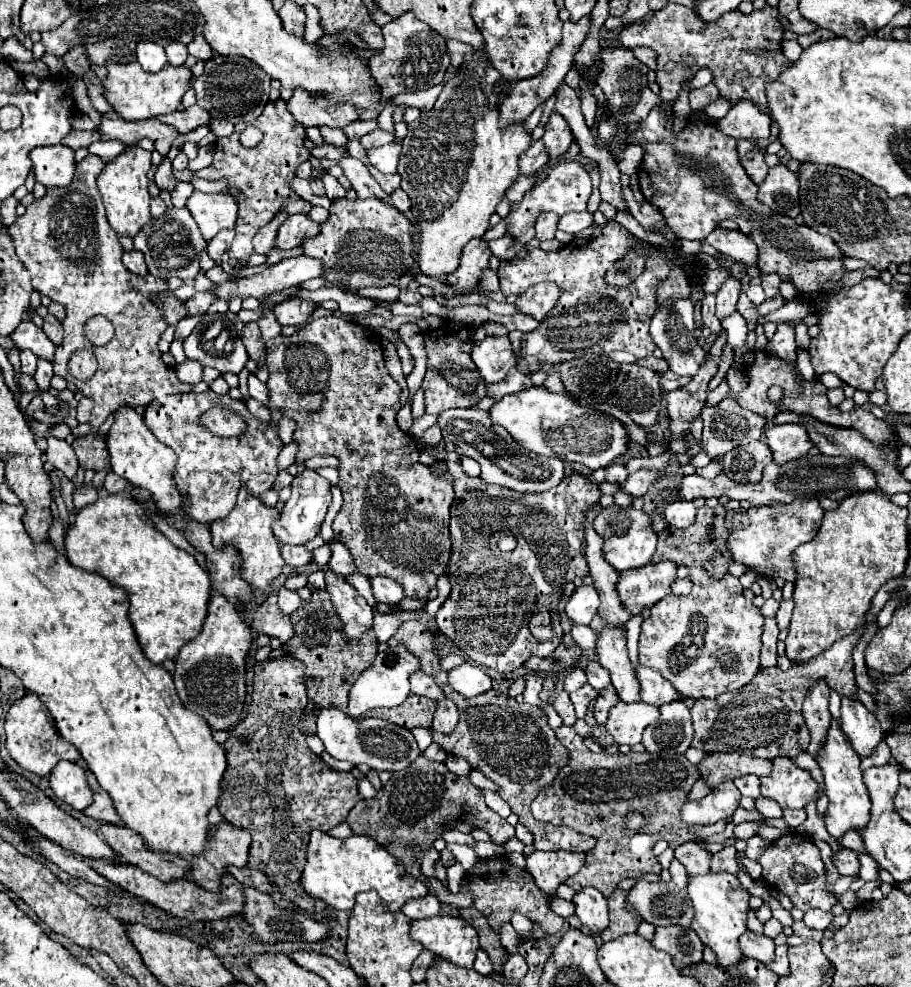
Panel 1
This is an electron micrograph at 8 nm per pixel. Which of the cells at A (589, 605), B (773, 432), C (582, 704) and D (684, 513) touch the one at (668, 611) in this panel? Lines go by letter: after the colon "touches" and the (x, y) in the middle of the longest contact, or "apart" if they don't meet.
A: apart
B: apart
C: apart
D: apart

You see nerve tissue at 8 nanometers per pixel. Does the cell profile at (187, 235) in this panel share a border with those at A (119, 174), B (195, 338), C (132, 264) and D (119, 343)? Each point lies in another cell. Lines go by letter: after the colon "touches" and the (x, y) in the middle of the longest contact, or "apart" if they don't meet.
A: touches (142, 227)
B: apart
C: touches (143, 257)
D: touches (155, 275)

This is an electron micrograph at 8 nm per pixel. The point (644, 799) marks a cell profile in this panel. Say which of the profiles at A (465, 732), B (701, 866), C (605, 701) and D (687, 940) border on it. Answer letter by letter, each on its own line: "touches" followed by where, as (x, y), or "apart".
A: touches (550, 784)
B: touches (681, 844)
C: apart
D: apart

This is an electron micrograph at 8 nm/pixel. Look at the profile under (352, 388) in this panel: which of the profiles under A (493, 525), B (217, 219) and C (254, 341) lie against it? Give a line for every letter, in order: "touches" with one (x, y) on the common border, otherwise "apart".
A: touches (448, 520)
B: apart
C: touches (264, 350)

